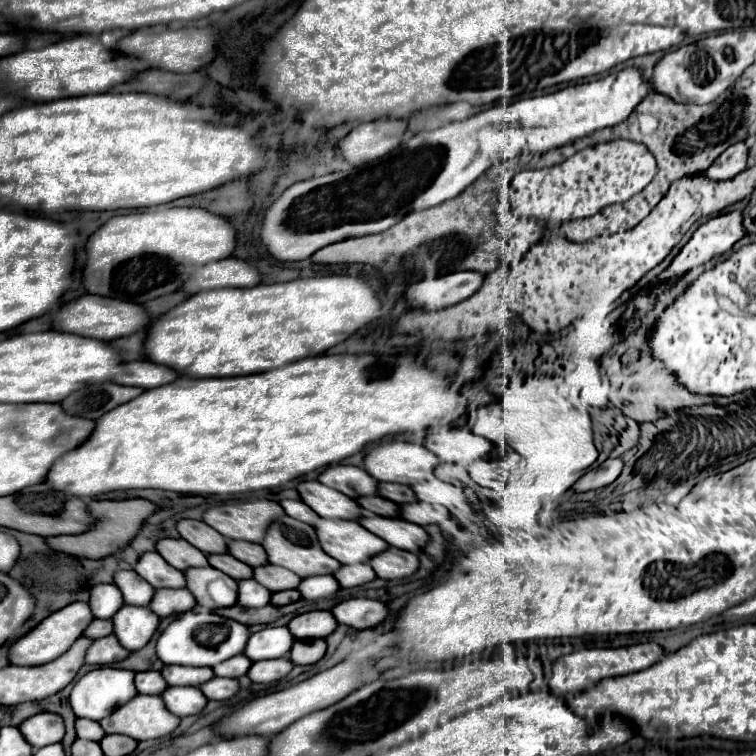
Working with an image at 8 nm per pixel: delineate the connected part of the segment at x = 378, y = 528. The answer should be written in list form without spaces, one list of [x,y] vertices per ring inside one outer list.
[[[364,513],[364,517],[358,523],[374,535],[382,537],[388,545],[410,553],[420,553],[430,539],[424,527],[414,525],[410,521],[402,521],[398,517],[378,517],[374,513]]]

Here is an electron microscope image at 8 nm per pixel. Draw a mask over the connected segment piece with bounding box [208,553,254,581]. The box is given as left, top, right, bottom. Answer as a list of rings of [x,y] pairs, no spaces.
[[[230,553],[226,555],[208,555],[208,563],[220,571],[224,571],[226,575],[230,575],[236,581],[242,579],[250,579],[254,575],[254,569],[250,565],[244,565],[242,561],[238,561],[236,557],[232,557]]]

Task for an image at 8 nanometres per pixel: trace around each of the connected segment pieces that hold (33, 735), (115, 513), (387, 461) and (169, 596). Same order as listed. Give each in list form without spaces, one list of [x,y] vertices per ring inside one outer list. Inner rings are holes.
[[[38,713],[26,719],[18,729],[22,731],[26,741],[30,741],[34,749],[40,749],[52,743],[60,743],[66,733],[64,719],[56,713]]]
[[[124,499],[124,501],[90,501],[88,503],[90,513],[98,519],[98,523],[88,529],[82,535],[58,535],[58,537],[48,537],[46,543],[56,549],[56,551],[64,551],[68,555],[76,555],[76,557],[88,557],[88,559],[102,559],[106,555],[116,553],[118,549],[126,547],[142,529],[144,521],[158,509],[158,505],[154,505],[148,499]]]
[[[388,441],[376,445],[364,459],[364,467],[372,477],[410,477],[404,485],[414,487],[422,481],[434,481],[438,457],[422,445],[406,441]]]
[[[158,589],[154,593],[154,599],[150,603],[150,609],[160,617],[170,617],[170,615],[182,615],[190,609],[194,609],[196,599],[188,589]]]

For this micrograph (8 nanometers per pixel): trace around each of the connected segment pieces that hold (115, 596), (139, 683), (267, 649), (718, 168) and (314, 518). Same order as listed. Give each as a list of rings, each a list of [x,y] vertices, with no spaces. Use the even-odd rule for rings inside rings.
[[[94,585],[88,603],[92,607],[94,617],[112,619],[114,613],[124,605],[124,597],[116,585]]]
[[[144,671],[136,675],[136,689],[144,695],[162,695],[168,689],[160,671]]]
[[[266,627],[266,629],[250,635],[244,655],[250,661],[288,657],[292,643],[294,643],[294,637],[288,631],[288,627]]]
[[[736,143],[732,147],[728,147],[708,169],[706,173],[710,173],[710,179],[714,181],[724,181],[724,179],[732,179],[734,175],[738,175],[740,171],[746,169],[746,153],[748,147],[744,143]]]
[[[282,499],[280,505],[284,507],[284,511],[298,519],[298,521],[304,521],[304,523],[310,523],[310,525],[316,525],[318,523],[318,513],[314,513],[304,501],[292,501],[292,499]]]

